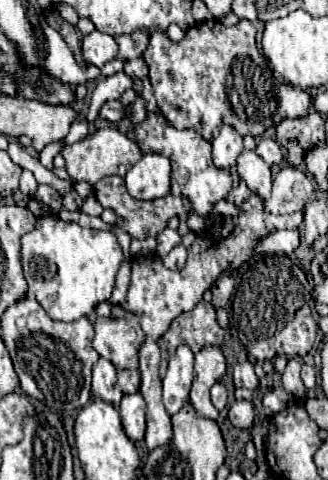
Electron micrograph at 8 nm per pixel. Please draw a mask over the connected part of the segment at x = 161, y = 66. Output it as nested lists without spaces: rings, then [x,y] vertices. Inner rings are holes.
[[[218,20],[192,26],[180,42],[168,38],[164,30],[154,30],[150,44],[144,50],[144,60],[150,68],[150,82],[158,102],[158,110],[176,128],[192,128],[202,138],[212,140],[218,134],[220,122],[228,120],[240,134],[250,132],[262,136],[266,128],[280,124],[284,118],[302,118],[312,106],[312,96],[300,88],[278,82],[264,56],[256,48],[256,28],[248,20],[236,26],[224,26]],[[226,86],[240,86],[242,116],[234,112]]]

